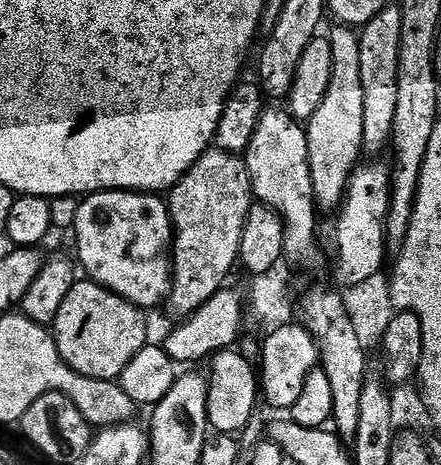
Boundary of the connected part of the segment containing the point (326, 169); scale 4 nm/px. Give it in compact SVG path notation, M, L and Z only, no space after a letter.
M336 26L330 32L334 66L322 106L306 121L310 182L314 184L317 209L339 209L348 191L348 179L362 160L362 54L360 37L351 27Z

